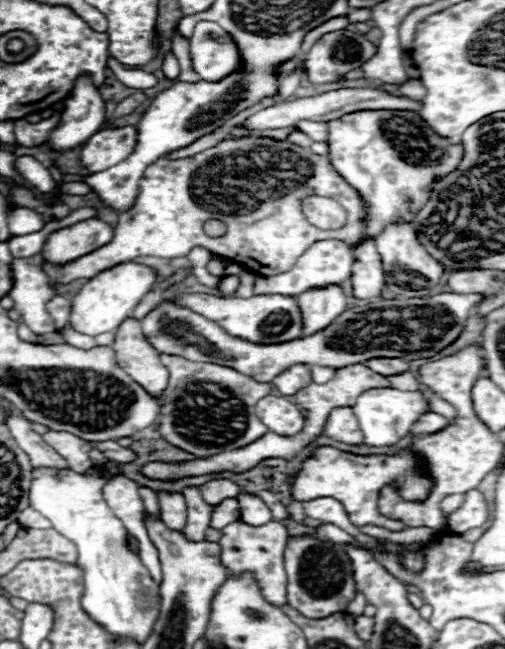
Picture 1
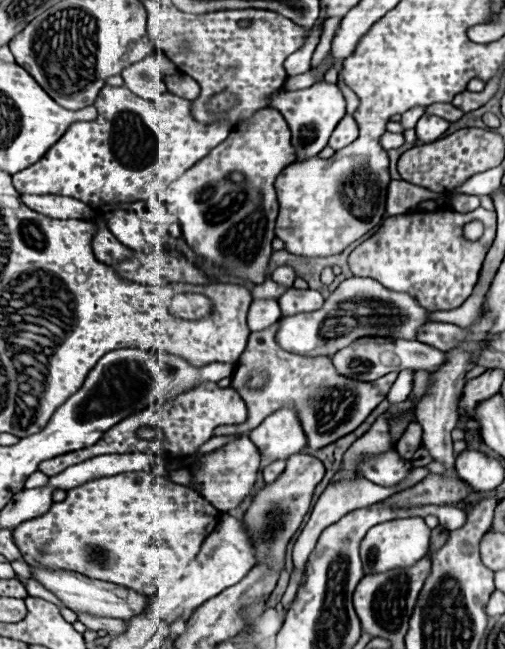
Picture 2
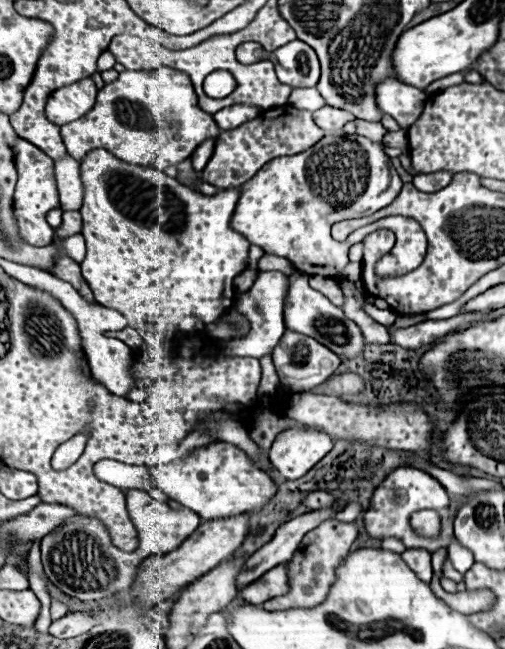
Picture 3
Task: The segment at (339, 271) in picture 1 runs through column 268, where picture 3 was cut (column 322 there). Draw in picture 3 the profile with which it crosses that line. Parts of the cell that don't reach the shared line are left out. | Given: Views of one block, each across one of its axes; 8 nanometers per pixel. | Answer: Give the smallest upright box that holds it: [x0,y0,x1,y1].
[310,276,344,306]

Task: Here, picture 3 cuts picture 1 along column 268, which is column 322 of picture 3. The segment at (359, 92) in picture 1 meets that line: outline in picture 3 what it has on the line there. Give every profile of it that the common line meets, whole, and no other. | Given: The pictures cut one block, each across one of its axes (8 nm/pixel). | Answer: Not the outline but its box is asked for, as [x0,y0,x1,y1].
[314,106,354,130]

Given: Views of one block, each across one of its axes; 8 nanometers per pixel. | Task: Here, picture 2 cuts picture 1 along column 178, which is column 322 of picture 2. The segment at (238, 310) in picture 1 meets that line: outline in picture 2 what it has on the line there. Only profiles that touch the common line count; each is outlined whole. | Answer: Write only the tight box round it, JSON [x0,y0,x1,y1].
[280,288,324,316]

